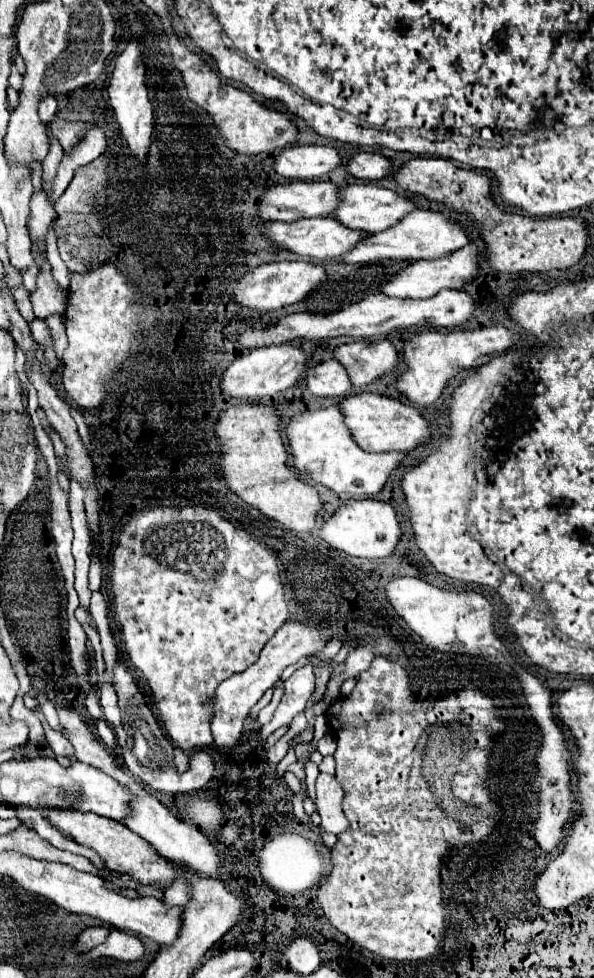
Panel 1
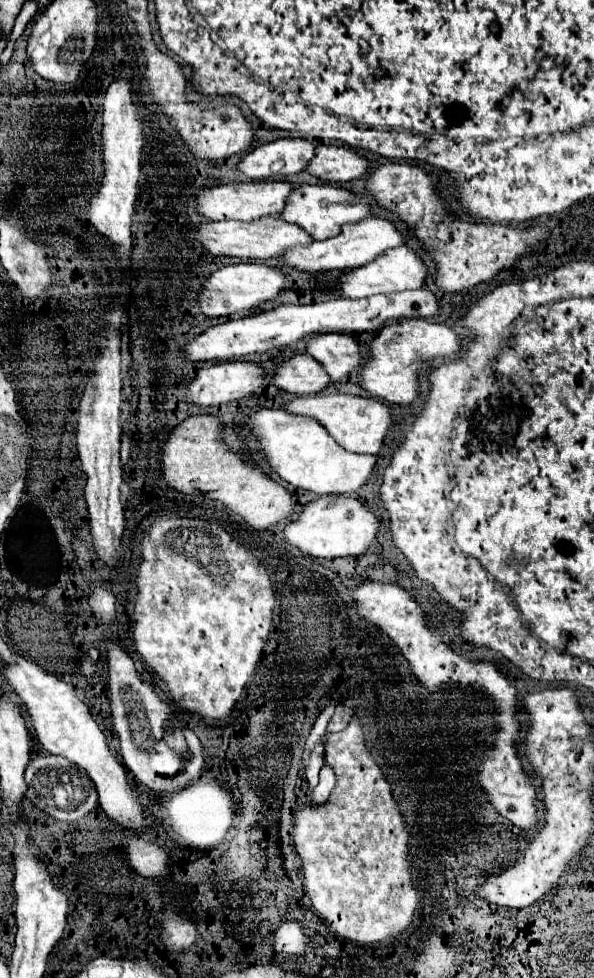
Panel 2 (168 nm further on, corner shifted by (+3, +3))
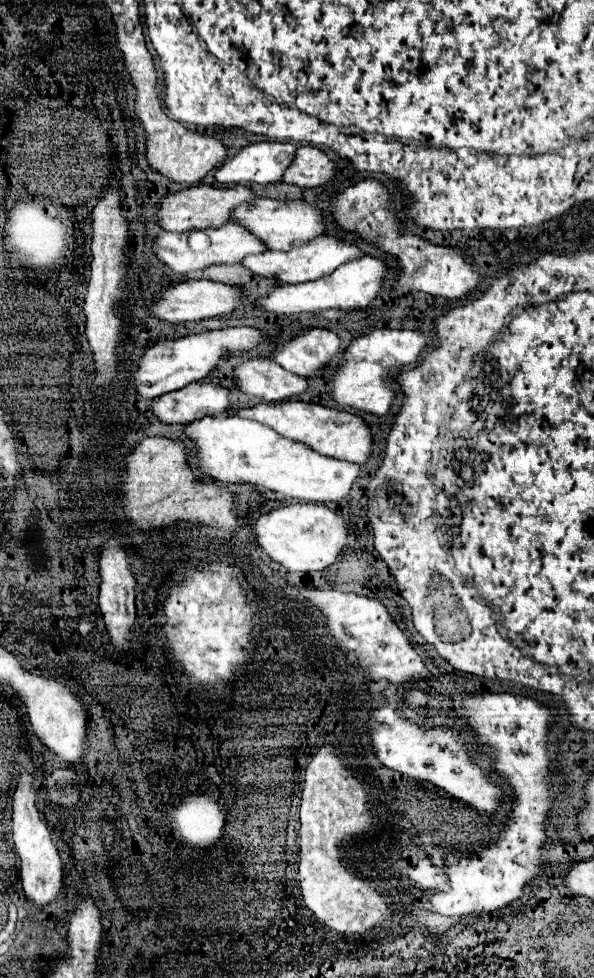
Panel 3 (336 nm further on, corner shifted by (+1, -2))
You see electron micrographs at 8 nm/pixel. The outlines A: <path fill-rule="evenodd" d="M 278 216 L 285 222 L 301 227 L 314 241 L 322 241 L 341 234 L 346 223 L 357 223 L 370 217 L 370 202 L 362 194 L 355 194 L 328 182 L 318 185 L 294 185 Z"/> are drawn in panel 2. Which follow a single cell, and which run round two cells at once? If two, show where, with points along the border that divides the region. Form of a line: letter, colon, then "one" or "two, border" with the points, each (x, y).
A: one

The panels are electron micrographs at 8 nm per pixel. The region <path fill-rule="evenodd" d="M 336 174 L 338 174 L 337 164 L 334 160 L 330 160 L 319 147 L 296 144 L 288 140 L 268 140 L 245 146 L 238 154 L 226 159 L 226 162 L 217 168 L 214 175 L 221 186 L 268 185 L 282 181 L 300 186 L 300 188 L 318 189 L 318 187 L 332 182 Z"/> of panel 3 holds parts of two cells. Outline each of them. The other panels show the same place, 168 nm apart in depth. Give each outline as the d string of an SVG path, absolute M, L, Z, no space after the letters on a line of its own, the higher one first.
M268 140L255 142L245 146L238 154L226 159L223 165L217 168L215 179L221 186L230 185L268 185L282 181L283 174L289 169L293 160L298 144L292 141Z
M298 144L295 160L283 174L282 182L300 188L318 189L332 182L336 174L338 174L337 164L319 147Z

